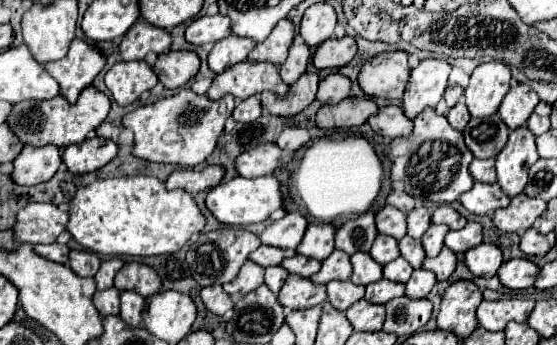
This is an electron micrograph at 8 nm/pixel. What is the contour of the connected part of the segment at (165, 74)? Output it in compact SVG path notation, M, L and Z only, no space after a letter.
M167 52L161 54L153 70L165 88L181 88L199 72L199 56L195 52Z

